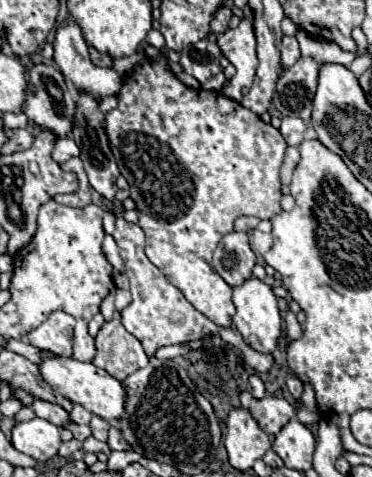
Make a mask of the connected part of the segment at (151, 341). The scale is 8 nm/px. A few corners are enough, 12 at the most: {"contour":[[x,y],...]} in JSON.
{"contour":[[116,218],[132,304],[124,328],[146,354],[216,326],[146,258],[138,224]]}

